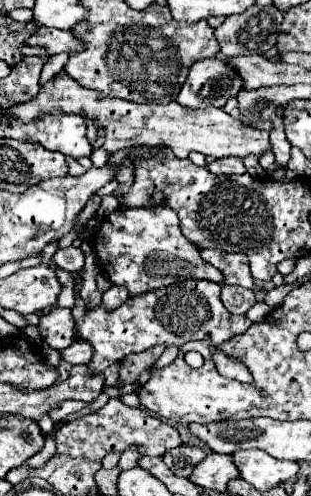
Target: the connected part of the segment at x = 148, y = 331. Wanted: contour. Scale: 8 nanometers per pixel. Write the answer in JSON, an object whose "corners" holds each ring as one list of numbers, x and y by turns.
{"corners":[[188,279,178,285,130,297,122,307,116,307,114,311,102,305,88,309,84,317,76,323,78,337,88,341,94,349,88,371,102,373,112,363,120,363,126,355,146,351,160,343,182,347,188,341,210,339,212,345,218,347,226,339,240,335,250,327,252,321,244,315,230,315,220,301,220,289,222,285,218,283]]}

